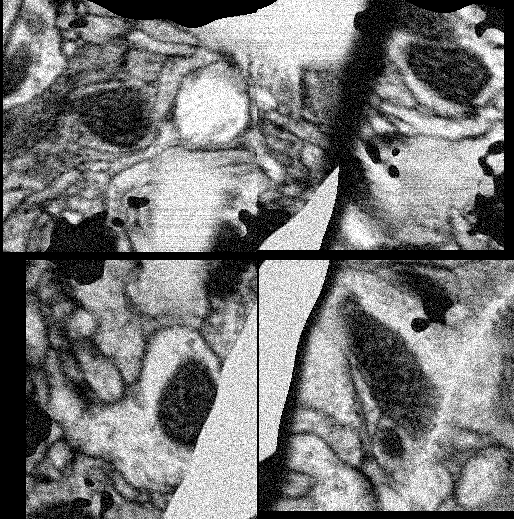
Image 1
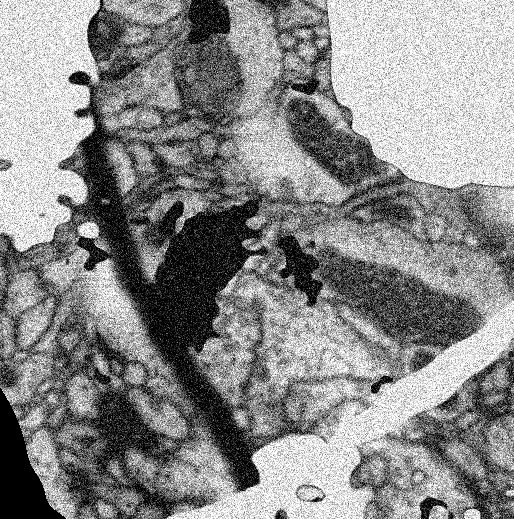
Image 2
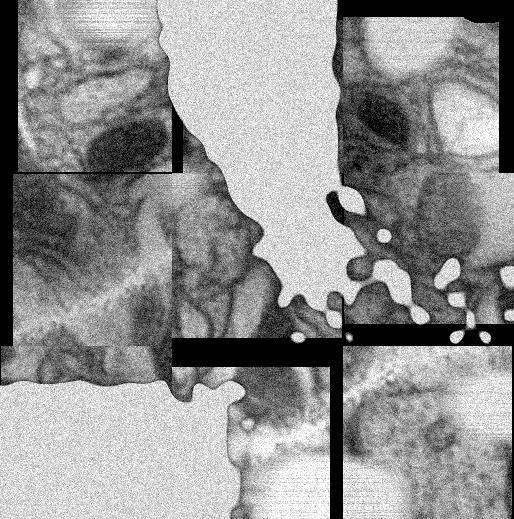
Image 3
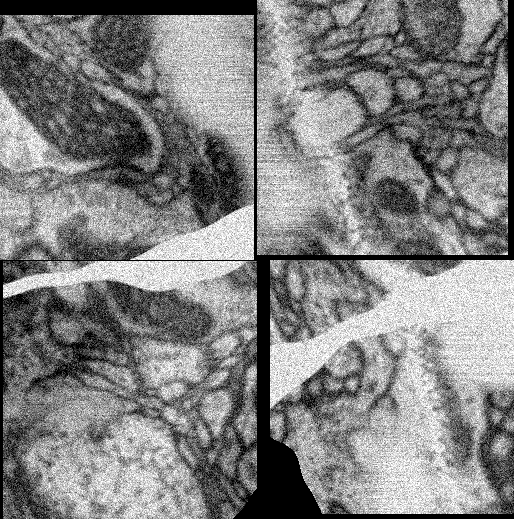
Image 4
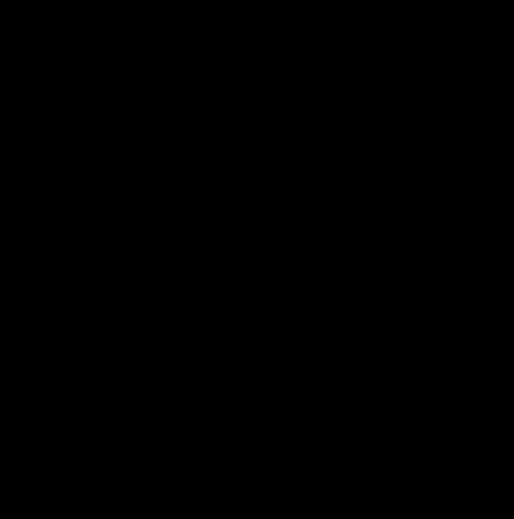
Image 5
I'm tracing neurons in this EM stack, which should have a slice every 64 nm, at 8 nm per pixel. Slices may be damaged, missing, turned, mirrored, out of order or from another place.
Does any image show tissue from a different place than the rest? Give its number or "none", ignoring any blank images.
none

